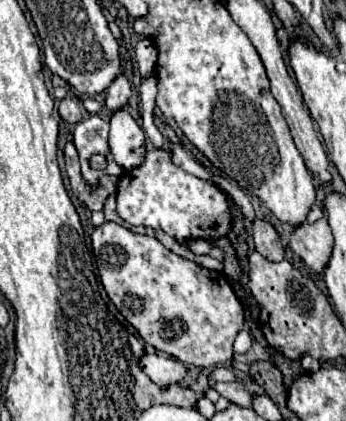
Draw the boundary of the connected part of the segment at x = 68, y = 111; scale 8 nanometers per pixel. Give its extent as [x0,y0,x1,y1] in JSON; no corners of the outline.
[60,97,82,123]

